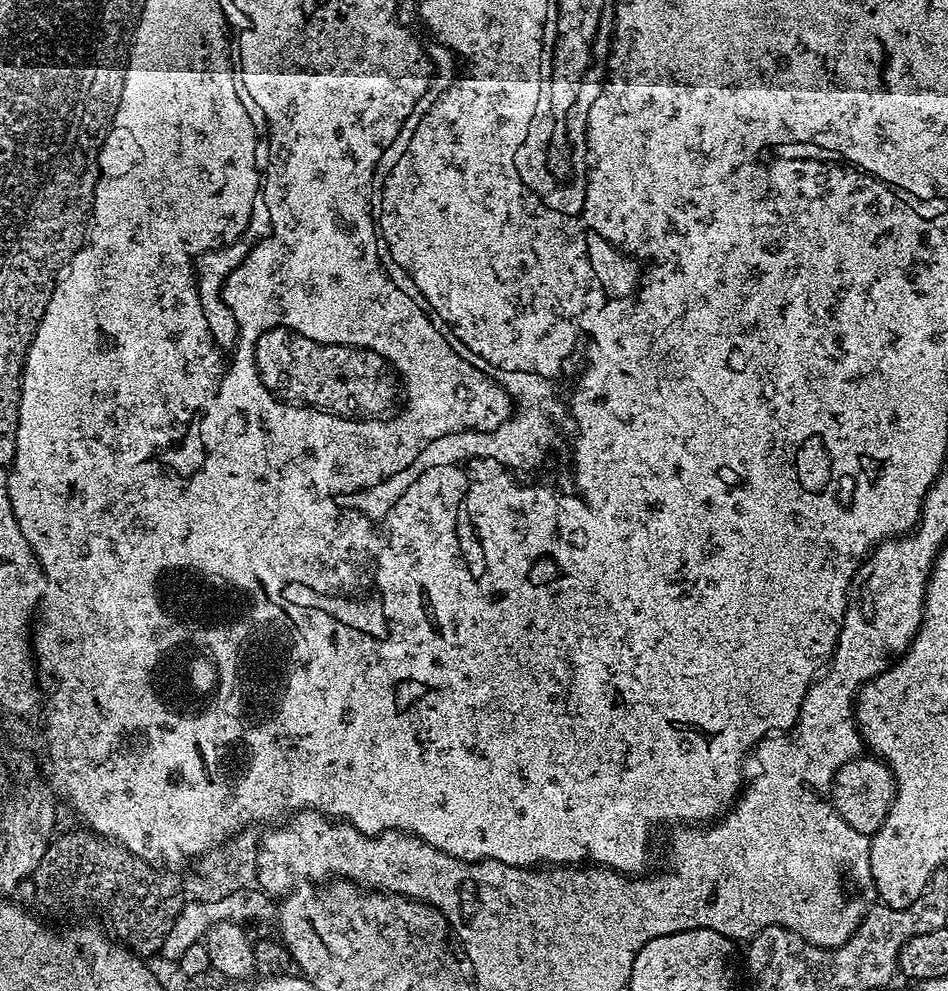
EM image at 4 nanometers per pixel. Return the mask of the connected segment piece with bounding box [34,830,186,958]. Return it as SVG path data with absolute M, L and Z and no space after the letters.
M91 830L83 831L57 835L49 843L46 854L38 862L34 873L40 888L40 904L56 908L62 904L72 904L75 900L85 900L104 911L109 924L107 927L114 933L115 939L123 942L131 952L141 958L157 955L186 903L186 892L184 888L180 889L179 878L168 872L159 872L156 869L159 867L147 860L139 860L127 848L109 842Z

